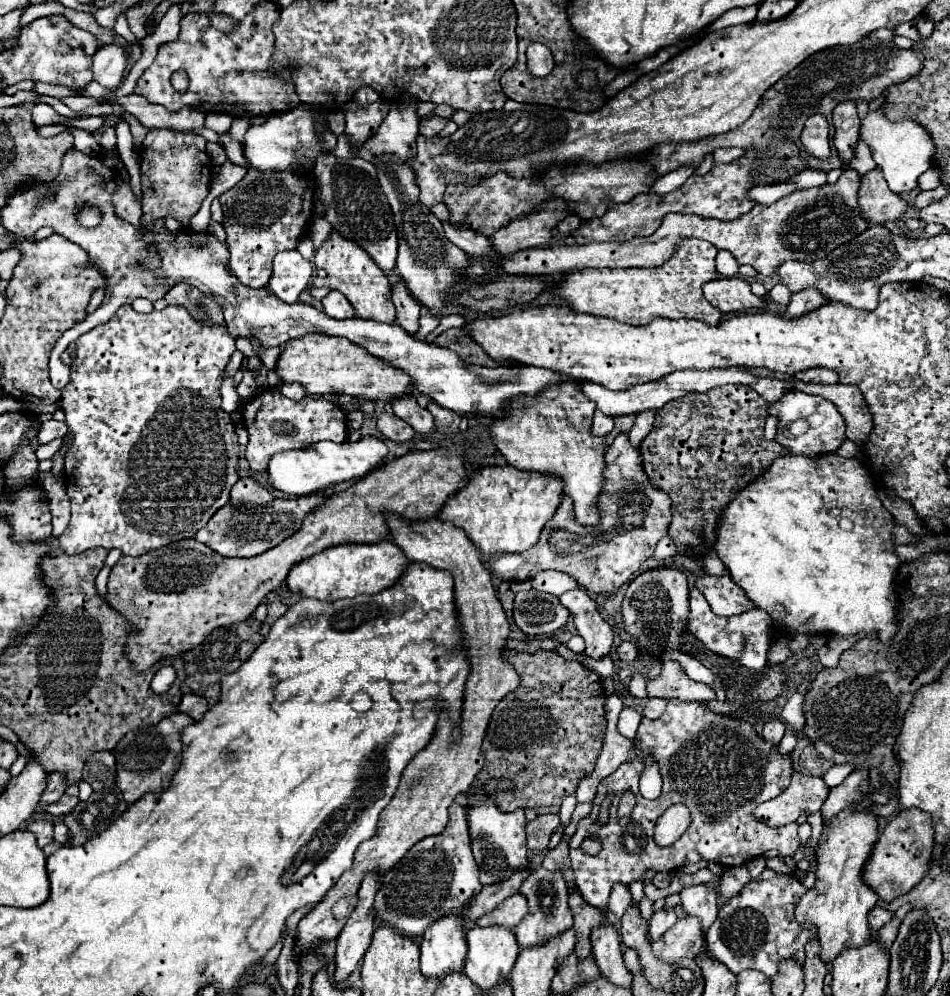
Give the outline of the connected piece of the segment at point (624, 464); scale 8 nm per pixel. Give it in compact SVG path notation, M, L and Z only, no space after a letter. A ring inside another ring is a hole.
M620 432L606 452L606 488L600 504L602 524L582 528L574 520L570 500L564 496L554 518L546 522L540 542L520 554L494 554L490 558L492 574L506 582L516 582L530 580L542 570L560 570L570 574L592 596L616 592L654 554L658 540L666 536L672 522L670 498L650 484L642 472L640 452L630 446L626 432Z

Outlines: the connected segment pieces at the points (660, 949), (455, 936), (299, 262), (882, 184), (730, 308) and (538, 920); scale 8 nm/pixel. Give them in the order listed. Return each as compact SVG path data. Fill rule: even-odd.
M680 918L662 940L652 942L652 952L664 964L678 964L684 958L696 958L702 946L702 930L698 920Z
M454 914L446 916L446 920L438 920L438 924L434 924L434 928L428 928L422 936L420 942L420 968L424 978L436 978L442 980L448 974L462 974L464 972L464 960L466 960L466 938L462 928L458 928L458 924L454 924Z
M298 250L280 252L274 258L272 278L266 284L266 290L278 296L286 304L294 304L300 296L300 292L308 286L312 276L312 262L304 260Z
M874 168L860 178L858 206L860 214L870 224L896 222L908 210L908 202L898 194L890 192L880 168Z
M718 278L704 284L704 296L706 300L716 306L722 314L728 312L740 312L740 310L766 310L766 300L754 296L750 292L750 284L740 278Z
M538 868L524 880L520 892L528 896L528 904L530 904L530 912L526 914L526 920L522 920L522 924L518 924L518 928L514 930L516 942L520 948L542 946L550 938L556 938L558 934L572 928L572 912L568 906L568 886L560 872Z

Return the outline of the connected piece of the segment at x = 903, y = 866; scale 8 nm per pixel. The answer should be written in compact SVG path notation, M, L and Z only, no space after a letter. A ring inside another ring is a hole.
M910 808L900 814L902 816L896 816L884 828L878 842L872 848L870 858L862 868L864 884L868 884L868 888L872 888L884 902L892 902L894 898L910 892L922 880L922 876L928 872L934 846L934 828L926 812Z

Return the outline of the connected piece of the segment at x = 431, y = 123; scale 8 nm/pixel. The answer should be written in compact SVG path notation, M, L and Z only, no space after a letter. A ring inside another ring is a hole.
M432 116L432 118L420 118L420 134L424 136L436 136L440 134L440 130L444 128L448 120L440 118L440 116Z

